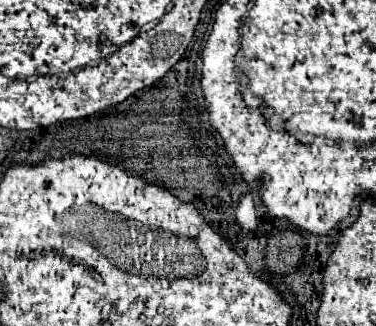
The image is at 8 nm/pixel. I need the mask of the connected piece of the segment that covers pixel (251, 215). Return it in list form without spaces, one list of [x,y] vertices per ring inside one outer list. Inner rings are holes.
[[[244,194],[244,196],[240,198],[240,206],[238,206],[238,224],[240,224],[244,230],[254,230],[256,224],[258,224],[252,194]]]

